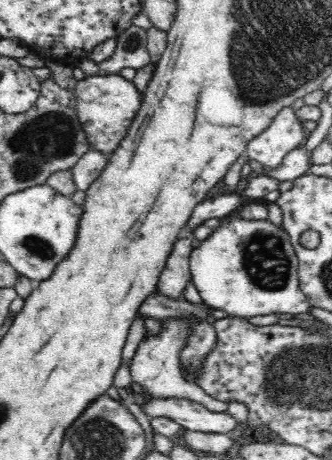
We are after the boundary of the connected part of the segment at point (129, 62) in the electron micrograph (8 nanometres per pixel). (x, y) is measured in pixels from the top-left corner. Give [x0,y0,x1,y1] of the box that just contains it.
[99,25,151,74]

